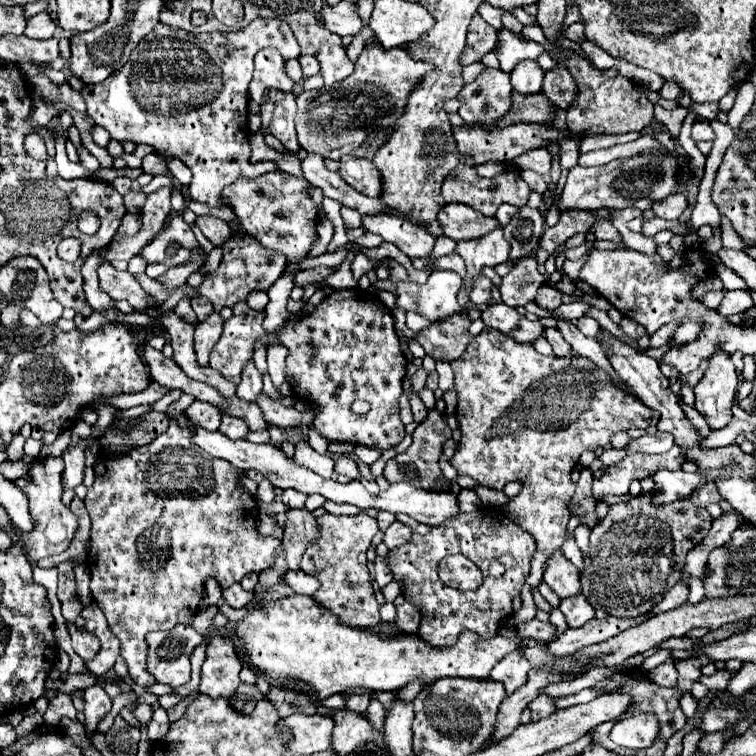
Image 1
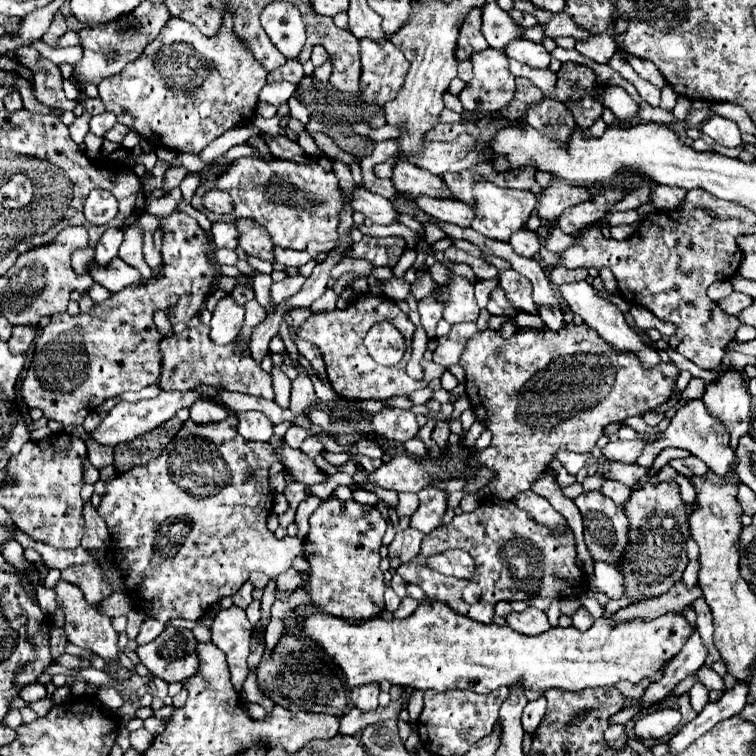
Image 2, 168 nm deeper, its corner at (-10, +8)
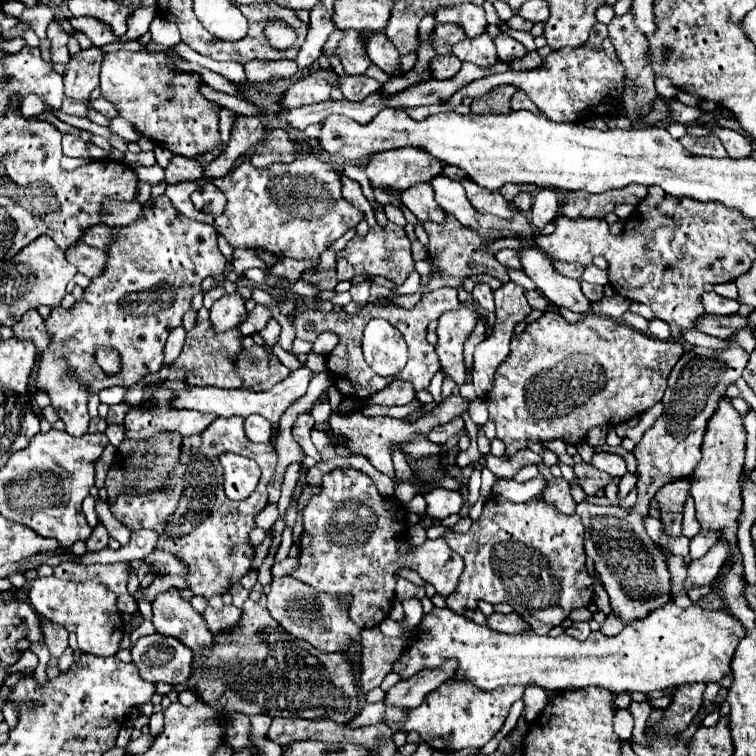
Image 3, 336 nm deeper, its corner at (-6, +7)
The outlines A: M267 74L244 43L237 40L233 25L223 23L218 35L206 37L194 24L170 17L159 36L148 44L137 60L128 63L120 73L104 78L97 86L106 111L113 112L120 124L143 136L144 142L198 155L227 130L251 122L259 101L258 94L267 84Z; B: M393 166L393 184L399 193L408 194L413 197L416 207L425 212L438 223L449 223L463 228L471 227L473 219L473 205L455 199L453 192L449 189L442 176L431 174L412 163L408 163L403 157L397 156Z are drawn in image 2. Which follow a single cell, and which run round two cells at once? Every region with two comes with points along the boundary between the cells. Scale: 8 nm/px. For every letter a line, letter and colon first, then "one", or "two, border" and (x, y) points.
A: one
B: two, border (415, 199), (418, 195), (423, 194), (437, 198), (454, 199)

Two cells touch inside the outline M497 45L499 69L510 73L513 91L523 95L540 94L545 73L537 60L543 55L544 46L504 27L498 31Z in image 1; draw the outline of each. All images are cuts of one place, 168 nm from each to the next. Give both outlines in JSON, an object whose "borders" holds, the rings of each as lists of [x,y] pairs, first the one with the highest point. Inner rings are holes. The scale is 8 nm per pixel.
{"borders":[[[[504,27],[498,31],[497,45],[499,69],[506,73],[512,73],[514,67],[526,60],[537,62],[545,49],[542,44],[526,39],[520,33],[514,33]]],[[[526,60],[518,64],[517,67],[514,67],[514,71],[510,73],[513,91],[518,91],[518,93],[523,95],[540,94],[542,92],[544,75],[545,73],[538,66],[537,62]]]]}

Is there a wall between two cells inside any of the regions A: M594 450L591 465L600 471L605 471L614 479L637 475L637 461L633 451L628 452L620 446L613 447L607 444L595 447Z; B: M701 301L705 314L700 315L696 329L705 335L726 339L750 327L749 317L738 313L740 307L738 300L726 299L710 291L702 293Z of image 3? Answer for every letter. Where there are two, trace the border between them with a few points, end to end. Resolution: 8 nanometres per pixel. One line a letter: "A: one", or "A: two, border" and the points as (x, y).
A: two, border (595, 453), (598, 450), (617, 452), (623, 457), (628, 474)
B: two, border (737, 313), (723, 315), (705, 314)

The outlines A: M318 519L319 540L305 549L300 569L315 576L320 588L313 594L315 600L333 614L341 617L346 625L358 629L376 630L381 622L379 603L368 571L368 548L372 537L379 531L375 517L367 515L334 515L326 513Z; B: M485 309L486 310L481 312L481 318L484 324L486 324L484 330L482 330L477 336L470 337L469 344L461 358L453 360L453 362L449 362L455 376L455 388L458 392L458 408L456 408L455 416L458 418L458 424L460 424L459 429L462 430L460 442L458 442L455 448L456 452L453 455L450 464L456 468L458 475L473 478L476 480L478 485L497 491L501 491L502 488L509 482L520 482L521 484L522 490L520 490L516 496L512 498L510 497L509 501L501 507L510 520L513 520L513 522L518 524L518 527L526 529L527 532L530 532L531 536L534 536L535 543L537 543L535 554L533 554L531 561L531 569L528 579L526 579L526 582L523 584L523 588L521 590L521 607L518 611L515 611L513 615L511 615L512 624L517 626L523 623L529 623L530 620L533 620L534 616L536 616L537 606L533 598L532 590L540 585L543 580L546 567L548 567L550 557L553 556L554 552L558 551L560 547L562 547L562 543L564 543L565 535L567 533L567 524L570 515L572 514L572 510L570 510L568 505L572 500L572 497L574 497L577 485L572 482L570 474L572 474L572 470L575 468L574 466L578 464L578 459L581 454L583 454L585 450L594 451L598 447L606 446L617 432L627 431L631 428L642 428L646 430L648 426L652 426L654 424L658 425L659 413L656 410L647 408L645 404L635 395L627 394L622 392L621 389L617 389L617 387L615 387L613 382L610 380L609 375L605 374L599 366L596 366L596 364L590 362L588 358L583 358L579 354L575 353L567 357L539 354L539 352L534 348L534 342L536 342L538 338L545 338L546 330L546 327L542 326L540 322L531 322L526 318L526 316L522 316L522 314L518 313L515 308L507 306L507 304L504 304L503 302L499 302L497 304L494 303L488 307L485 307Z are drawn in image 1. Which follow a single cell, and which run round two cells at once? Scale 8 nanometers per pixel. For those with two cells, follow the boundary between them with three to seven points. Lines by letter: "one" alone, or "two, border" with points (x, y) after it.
A: one
B: two, border (486, 327), (499, 330), (516, 342), (533, 345)

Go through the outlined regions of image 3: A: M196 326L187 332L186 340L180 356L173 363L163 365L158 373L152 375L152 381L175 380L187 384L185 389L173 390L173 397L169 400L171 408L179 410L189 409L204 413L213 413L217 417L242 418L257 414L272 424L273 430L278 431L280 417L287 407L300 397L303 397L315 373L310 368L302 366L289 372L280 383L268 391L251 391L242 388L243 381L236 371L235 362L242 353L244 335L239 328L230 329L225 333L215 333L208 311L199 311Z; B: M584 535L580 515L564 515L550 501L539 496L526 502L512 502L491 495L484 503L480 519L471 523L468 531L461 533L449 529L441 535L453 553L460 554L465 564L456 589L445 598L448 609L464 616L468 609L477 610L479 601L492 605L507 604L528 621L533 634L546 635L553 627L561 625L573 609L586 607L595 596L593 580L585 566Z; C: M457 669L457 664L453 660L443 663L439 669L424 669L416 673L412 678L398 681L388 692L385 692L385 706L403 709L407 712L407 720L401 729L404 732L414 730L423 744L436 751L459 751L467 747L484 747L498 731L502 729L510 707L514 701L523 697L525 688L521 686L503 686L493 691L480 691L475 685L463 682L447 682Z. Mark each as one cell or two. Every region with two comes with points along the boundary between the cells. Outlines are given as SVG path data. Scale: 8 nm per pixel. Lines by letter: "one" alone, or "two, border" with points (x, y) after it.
A: two, border (187, 385), (214, 386), (241, 388)
B: one
C: two, border (446, 682), (432, 690), (419, 705), (406, 711)

